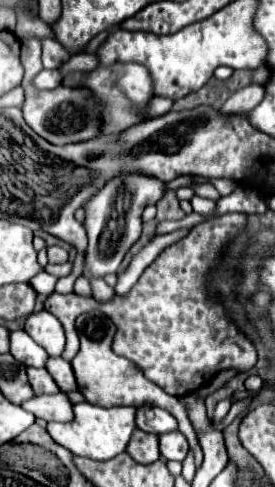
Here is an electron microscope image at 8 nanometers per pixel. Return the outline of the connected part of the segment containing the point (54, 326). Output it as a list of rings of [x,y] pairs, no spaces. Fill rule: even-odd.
[[[44,309],[38,311],[38,313],[32,313],[26,319],[24,331],[34,341],[38,341],[38,345],[44,347],[48,355],[52,355],[52,357],[60,357],[62,355],[66,337],[64,337],[64,329],[62,329],[60,321],[52,313],[48,313]]]

